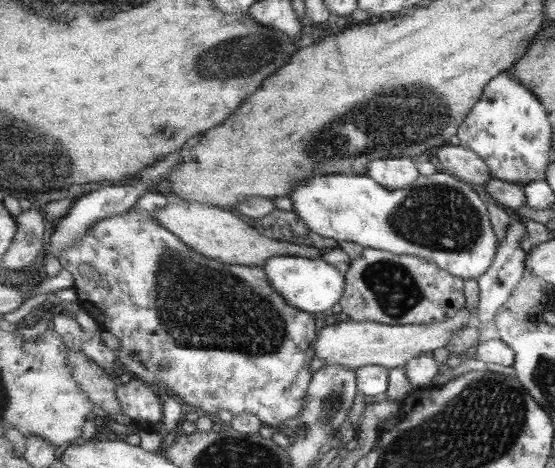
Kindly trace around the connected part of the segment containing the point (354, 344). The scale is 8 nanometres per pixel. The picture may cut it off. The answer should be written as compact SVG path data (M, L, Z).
M466 307L459 310L455 317L449 317L445 321L435 321L427 325L385 325L384 323L377 323L374 321L357 322L347 318L340 317L334 324L324 326L319 329L317 339L312 343L314 355L323 359L329 365L342 365L349 369L358 370L360 367L381 365L390 369L405 368L407 362L411 361L414 357L421 354L431 353L434 349L445 347L449 343L451 336L462 327L469 324L475 324L476 309L471 311Z

